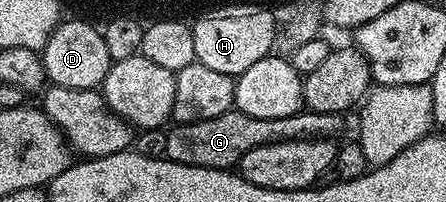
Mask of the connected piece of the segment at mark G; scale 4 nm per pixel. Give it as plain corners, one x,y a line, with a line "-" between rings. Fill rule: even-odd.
232,111
225,115
217,115
217,119
201,119
197,123
184,125
175,123
167,129
166,160
189,167
231,171
238,166
242,157
253,151
253,147
278,141
331,139
336,136
334,133
342,131
343,120
344,118
338,113
300,111
285,119
253,119
253,115

